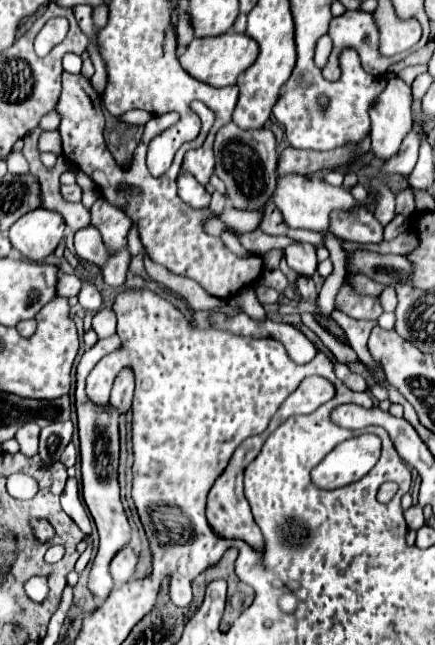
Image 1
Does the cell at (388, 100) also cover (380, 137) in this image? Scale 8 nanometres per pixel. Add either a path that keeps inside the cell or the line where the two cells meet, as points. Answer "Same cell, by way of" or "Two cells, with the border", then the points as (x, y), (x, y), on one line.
Same cell, by way of (382, 119)

